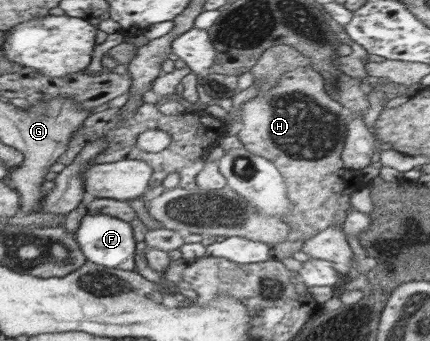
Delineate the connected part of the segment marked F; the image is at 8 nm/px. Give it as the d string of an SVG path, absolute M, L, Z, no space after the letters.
M87 211L82 218L80 227L75 231L75 236L88 263L124 271L135 271L137 269L134 264L134 255L141 246L134 240L130 222L113 216L106 216L106 213Z

